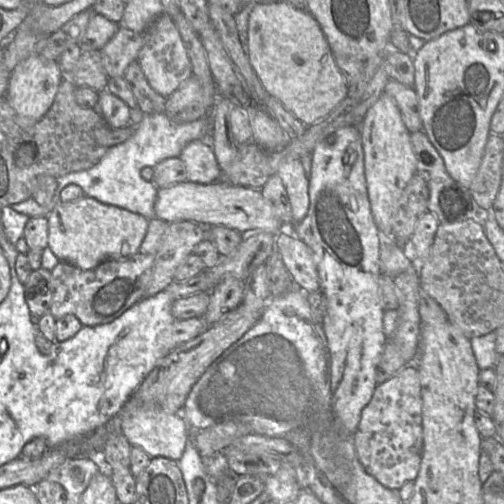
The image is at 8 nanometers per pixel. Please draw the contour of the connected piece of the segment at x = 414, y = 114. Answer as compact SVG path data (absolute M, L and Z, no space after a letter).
M389 78L384 93L389 95L398 106L402 120L410 133L423 130L418 97L414 87Z

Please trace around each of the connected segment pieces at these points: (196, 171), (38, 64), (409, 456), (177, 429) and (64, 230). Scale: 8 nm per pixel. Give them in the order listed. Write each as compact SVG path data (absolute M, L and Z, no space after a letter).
M206 140L189 142L182 150L179 158L185 164L187 181L211 184L219 181L222 177L222 170L213 149Z
M32 55L20 61L11 72L5 99L20 117L38 121L51 107L63 74L56 60Z
M406 364L397 374L376 386L371 400L361 412L353 442L357 458L365 471L386 488L398 491L407 481L416 479L423 449L422 397L416 364Z
M142 405L121 422L121 432L131 446L144 450L151 458L165 457L178 461L185 450L190 426L176 413L169 414L155 405Z
M83 196L75 201L59 202L47 216L49 254L83 270L97 267L111 259L126 259L139 249L149 220L123 208Z

